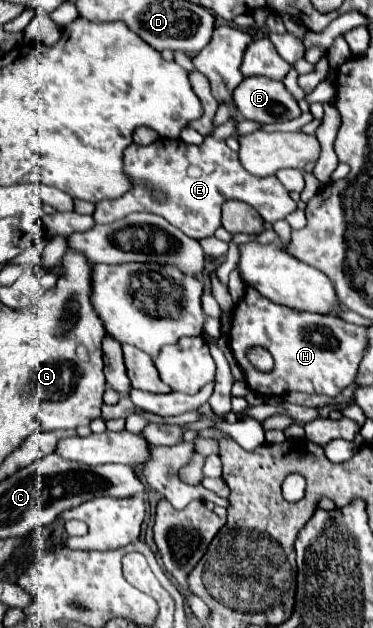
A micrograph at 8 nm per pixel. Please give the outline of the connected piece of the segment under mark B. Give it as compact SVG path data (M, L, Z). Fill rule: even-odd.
M245 78L233 90L233 102L243 118L261 124L287 122L301 114L297 100L271 78Z

